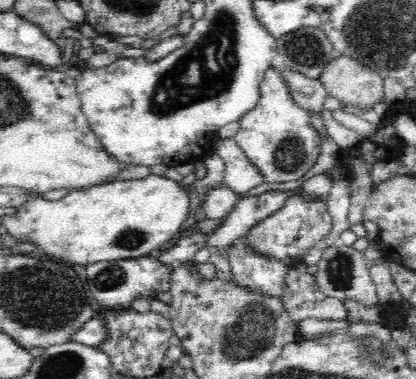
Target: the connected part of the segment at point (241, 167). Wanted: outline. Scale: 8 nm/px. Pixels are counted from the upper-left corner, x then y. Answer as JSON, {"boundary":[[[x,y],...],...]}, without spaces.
{"boundary":[[[221,139],[216,154],[224,161],[223,185],[236,195],[265,183],[263,172],[253,164],[233,139]]]}

